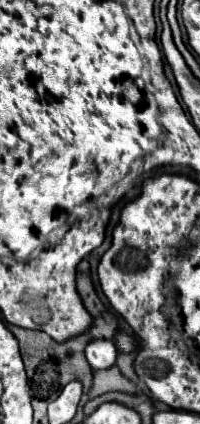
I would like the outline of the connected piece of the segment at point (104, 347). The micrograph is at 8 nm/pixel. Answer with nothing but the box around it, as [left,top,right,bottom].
[85,340,117,370]

